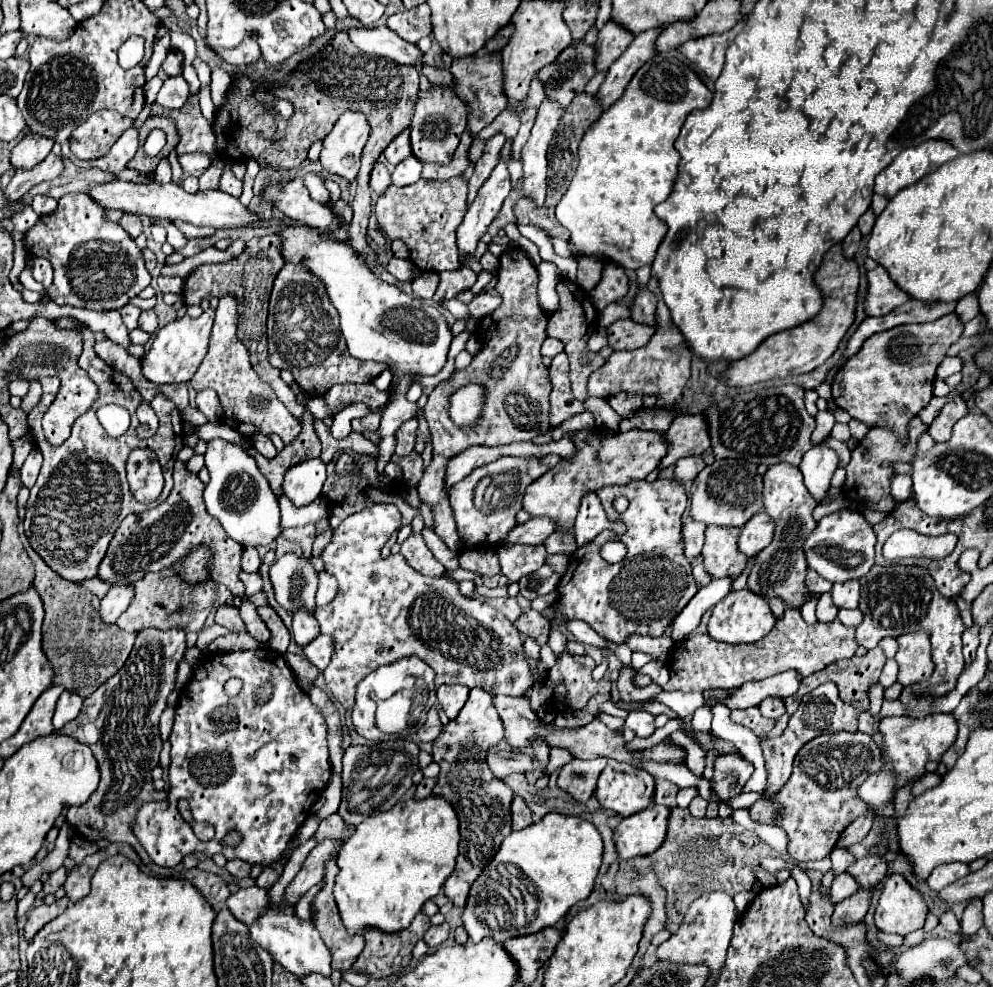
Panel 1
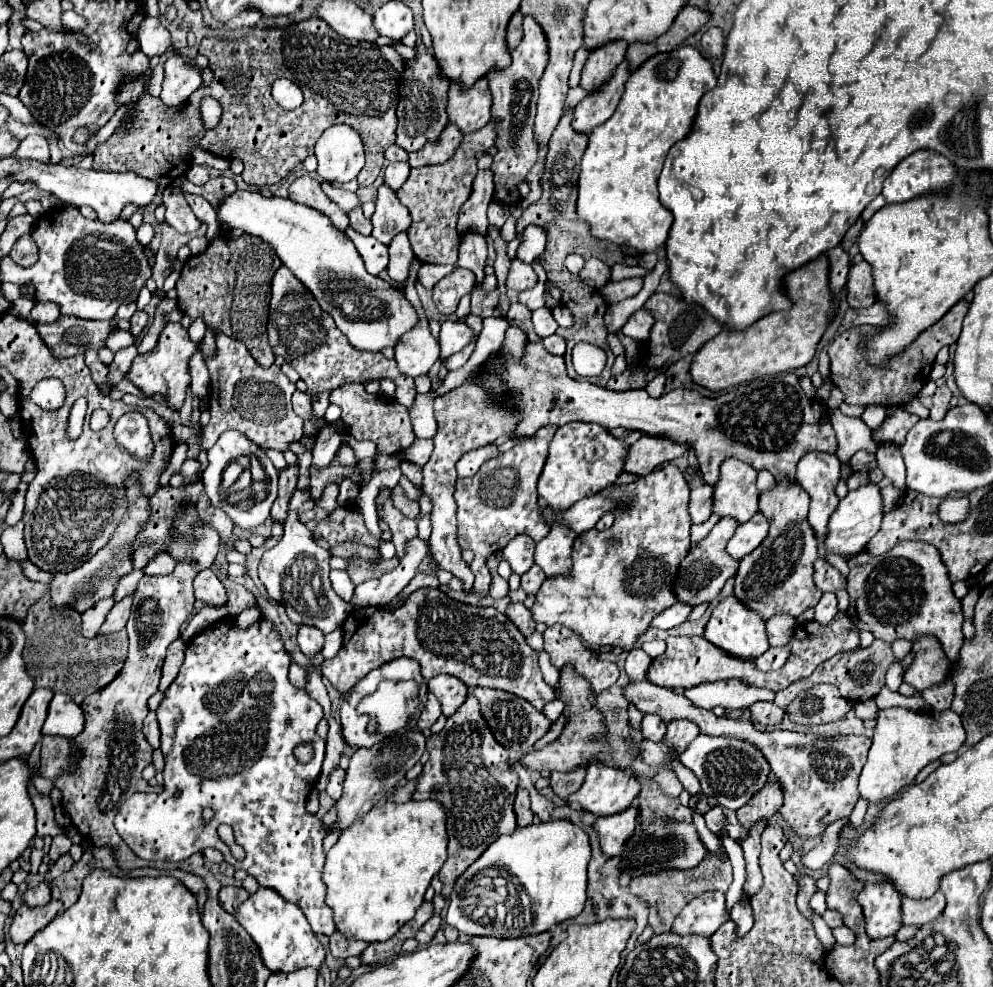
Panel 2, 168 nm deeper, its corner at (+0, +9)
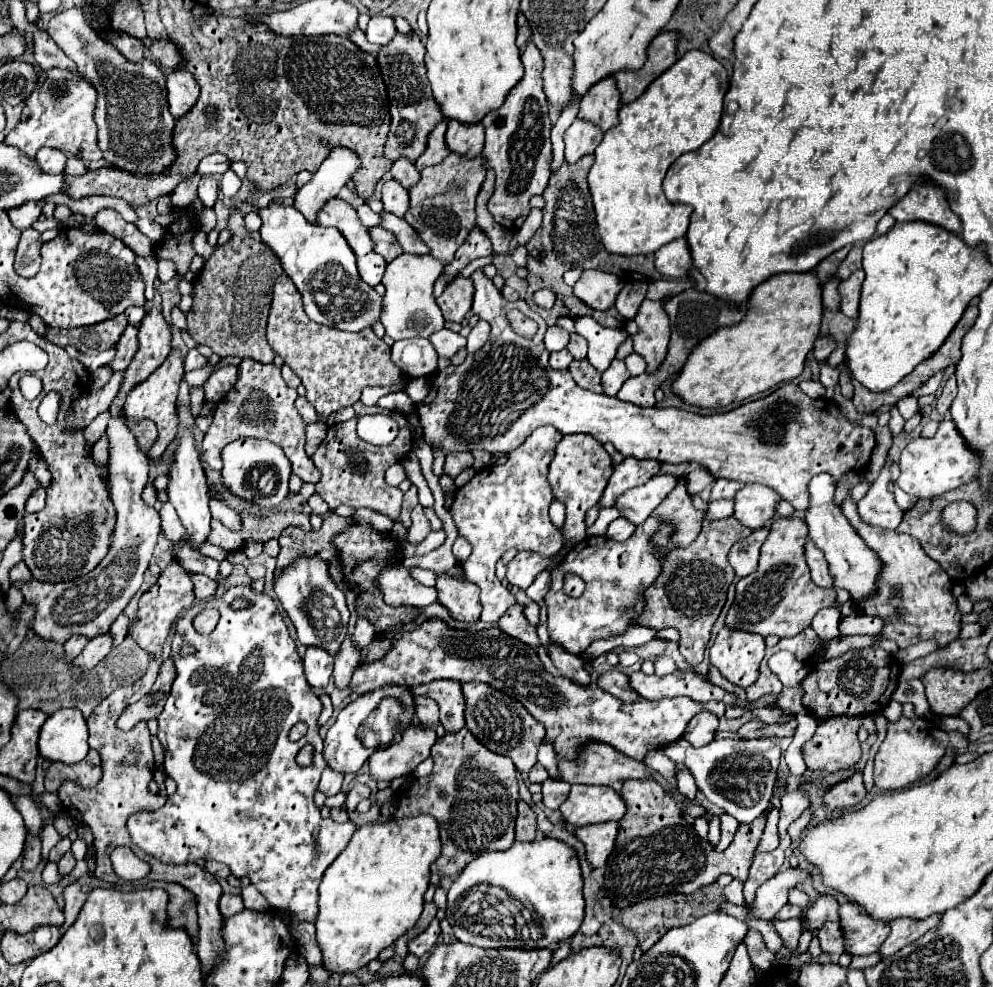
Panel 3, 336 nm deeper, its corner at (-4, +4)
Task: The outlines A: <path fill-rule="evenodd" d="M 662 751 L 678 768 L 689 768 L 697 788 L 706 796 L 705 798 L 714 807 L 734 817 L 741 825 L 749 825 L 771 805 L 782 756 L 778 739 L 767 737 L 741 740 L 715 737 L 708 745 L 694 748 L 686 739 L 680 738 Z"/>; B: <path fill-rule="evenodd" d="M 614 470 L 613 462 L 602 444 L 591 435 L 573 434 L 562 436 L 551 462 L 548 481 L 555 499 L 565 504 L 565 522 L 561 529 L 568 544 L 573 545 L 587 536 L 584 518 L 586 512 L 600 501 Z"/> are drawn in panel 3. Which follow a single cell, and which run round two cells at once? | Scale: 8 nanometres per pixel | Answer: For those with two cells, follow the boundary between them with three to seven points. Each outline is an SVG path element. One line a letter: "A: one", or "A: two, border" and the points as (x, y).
A: one
B: one

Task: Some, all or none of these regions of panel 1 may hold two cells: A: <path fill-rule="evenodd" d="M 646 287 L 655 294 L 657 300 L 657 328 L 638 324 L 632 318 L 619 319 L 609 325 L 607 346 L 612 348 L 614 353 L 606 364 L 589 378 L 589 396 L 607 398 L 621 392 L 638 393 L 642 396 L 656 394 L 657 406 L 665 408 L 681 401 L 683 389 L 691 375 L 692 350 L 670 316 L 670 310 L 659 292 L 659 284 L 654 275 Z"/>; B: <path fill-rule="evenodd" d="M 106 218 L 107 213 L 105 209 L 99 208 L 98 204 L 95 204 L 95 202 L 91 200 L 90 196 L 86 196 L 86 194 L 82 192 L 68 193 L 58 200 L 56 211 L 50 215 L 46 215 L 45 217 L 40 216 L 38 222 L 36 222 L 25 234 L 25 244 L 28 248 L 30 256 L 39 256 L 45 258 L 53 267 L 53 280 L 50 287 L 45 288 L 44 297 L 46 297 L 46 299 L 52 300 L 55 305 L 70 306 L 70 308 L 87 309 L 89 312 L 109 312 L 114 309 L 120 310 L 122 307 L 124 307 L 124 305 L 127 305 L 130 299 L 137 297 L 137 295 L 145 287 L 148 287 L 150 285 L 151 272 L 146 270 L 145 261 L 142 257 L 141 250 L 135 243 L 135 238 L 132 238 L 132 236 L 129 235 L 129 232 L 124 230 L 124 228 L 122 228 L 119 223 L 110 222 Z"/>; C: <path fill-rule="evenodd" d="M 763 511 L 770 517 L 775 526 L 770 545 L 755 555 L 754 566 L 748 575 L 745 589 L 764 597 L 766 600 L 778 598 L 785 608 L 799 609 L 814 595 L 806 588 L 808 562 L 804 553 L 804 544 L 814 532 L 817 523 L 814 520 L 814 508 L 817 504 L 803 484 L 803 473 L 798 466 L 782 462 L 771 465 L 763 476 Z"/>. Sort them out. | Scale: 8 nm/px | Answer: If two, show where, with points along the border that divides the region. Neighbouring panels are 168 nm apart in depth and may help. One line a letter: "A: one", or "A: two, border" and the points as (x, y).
A: two, border (656, 329), (645, 344), (637, 348), (614, 351)
B: one
C: one

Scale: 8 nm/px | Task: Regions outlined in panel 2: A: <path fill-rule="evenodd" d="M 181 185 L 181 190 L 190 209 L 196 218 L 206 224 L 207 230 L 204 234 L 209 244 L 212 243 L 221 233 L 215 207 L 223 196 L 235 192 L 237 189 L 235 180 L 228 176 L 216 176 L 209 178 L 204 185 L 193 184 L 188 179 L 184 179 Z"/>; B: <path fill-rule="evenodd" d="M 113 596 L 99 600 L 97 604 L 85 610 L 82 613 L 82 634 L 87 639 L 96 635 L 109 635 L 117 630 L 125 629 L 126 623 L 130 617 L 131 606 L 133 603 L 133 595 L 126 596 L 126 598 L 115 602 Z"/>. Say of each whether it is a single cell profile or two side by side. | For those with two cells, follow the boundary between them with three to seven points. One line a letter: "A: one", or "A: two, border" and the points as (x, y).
A: two, border (184, 194), (189, 192), (201, 195), (214, 207)
B: two, border (115, 602), (100, 624), (97, 634)

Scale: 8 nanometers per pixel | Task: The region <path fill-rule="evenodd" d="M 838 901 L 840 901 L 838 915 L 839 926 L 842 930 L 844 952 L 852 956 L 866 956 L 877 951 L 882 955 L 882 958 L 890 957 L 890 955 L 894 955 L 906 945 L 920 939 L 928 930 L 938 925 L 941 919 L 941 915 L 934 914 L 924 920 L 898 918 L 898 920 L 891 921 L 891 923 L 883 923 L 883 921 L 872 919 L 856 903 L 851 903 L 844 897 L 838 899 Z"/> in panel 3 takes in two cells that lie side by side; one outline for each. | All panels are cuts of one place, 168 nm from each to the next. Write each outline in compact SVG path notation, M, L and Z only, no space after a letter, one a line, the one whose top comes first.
M838 899L839 926L842 930L844 952L849 955L870 955L879 951L890 933L890 924L866 915L856 903Z
M934 914L924 920L898 918L898 920L891 921L888 938L884 940L877 952L882 955L882 958L894 955L906 945L920 939L935 925L938 925L940 919L941 915Z

